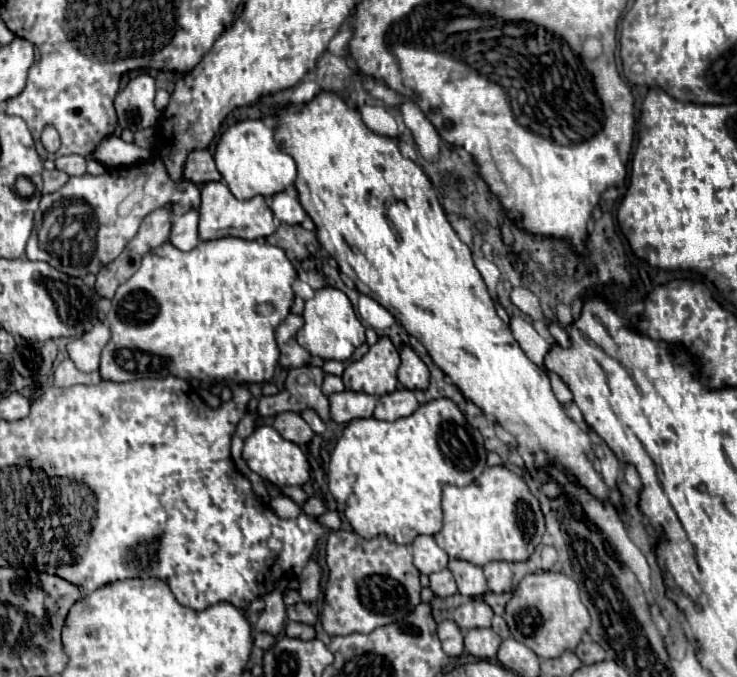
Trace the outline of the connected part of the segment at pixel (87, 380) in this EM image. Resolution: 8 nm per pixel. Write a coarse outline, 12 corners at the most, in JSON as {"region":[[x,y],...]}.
{"region":[[71,359],[53,373],[55,387],[91,385],[89,373],[81,373]]}

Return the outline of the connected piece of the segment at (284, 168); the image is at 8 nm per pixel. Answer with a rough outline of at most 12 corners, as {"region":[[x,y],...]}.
{"region":[[239,121],[215,145],[237,199],[285,191],[297,175],[263,121]]}

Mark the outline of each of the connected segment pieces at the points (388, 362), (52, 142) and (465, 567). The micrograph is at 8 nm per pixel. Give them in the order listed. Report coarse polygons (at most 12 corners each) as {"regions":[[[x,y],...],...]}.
{"regions":[[[381,337],[341,379],[381,397],[397,389],[397,347]],[[47,125],[41,135],[41,143],[55,151],[59,137],[53,125]],[[449,561],[459,593],[483,597],[483,569],[467,561]]]}

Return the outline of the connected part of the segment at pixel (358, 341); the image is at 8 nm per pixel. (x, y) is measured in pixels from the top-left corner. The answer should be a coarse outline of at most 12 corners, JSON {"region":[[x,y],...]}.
{"region":[[347,295],[305,301],[297,341],[313,357],[347,361],[365,327]]}

